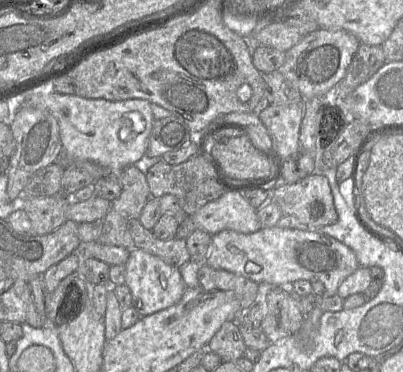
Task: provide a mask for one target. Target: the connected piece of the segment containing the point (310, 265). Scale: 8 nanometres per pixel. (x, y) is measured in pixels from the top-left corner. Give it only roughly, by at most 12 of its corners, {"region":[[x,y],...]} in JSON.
{"region":[[279,226],[212,235],[205,264],[264,288],[360,266],[345,244]]}

